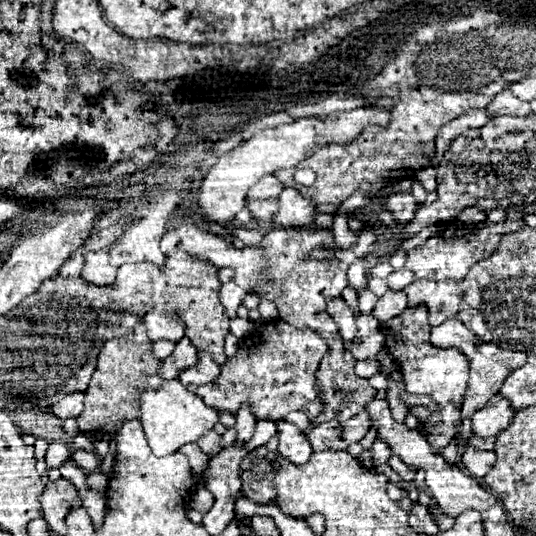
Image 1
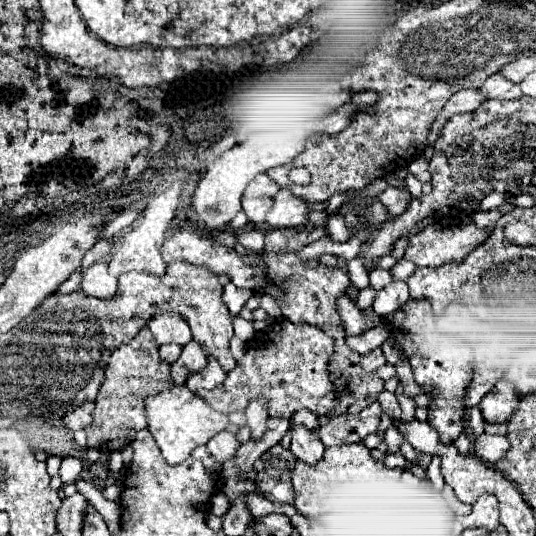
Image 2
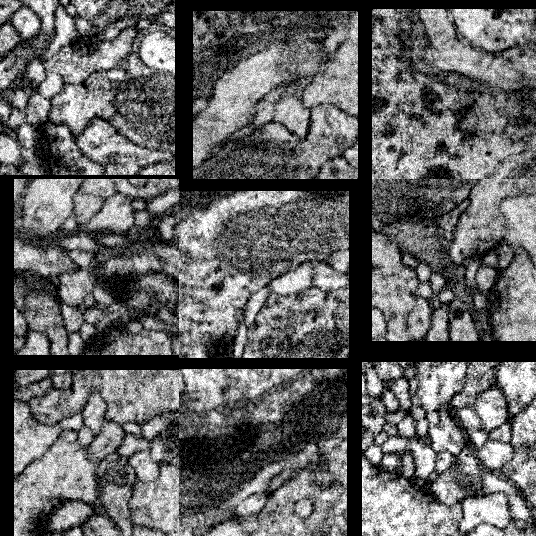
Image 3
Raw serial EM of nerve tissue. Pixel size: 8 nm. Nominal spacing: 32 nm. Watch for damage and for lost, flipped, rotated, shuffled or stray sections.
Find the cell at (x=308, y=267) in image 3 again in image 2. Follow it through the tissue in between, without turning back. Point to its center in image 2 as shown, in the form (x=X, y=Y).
(x=468, y=101)

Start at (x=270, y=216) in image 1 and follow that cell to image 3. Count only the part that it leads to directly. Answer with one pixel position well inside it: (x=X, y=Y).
(x=86, y=206)

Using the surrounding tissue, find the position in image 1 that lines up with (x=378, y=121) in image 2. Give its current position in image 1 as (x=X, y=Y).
(x=388, y=129)

